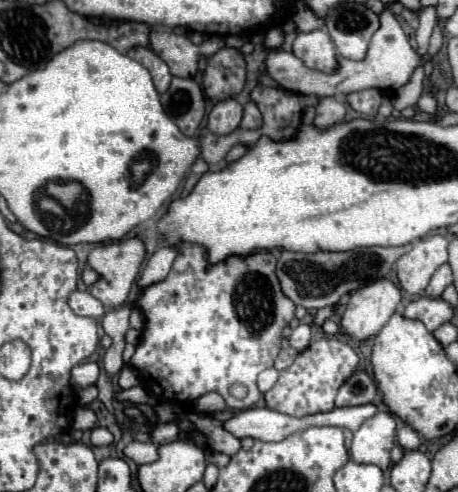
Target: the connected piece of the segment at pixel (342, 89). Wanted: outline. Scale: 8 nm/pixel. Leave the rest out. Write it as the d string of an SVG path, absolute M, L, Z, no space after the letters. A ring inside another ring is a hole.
M384 11L380 15L380 29L374 33L368 53L362 61L350 61L344 57L338 57L338 69L330 75L308 69L294 53L282 51L282 49L272 49L268 51L268 57L264 61L266 73L284 89L288 91L298 91L302 95L316 95L316 97L332 97L332 95L350 95L356 91L364 89L378 89L378 91L396 91L404 87L410 79L416 67L426 65L426 57L420 55L406 39L402 27L394 19L392 11Z

